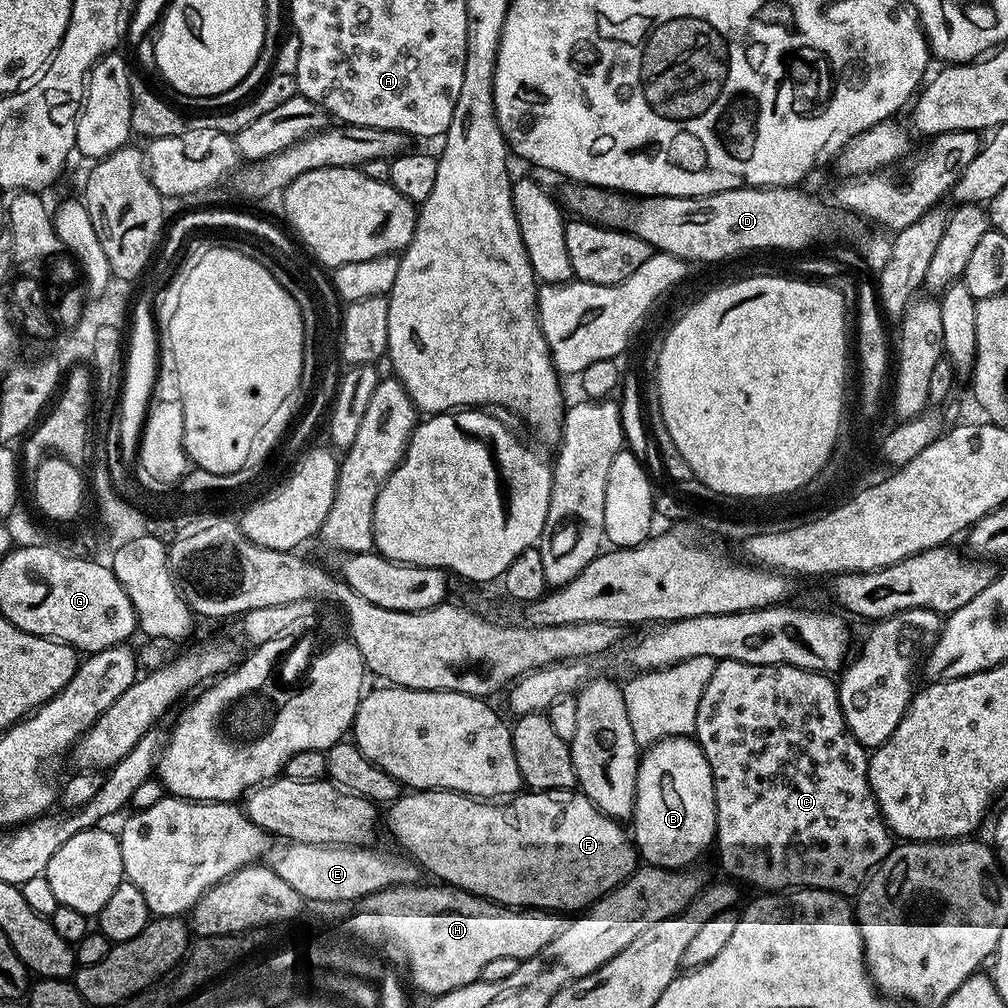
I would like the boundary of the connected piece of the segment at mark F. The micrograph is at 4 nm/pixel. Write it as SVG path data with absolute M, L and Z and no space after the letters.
M576 788L546 790L545 792L524 790L503 802L489 802L484 798L464 796L460 792L412 790L407 794L401 794L399 798L387 805L386 812L388 812L388 828L392 831L393 838L405 848L401 849L421 869L427 870L429 868L440 879L437 881L454 888L461 888L464 892L473 892L475 896L482 896L486 900L511 906L517 910L564 910L560 908L580 907L582 907L580 909L583 909L599 900L607 892L612 891L613 888L617 888L638 867L638 849L633 837L626 831L625 825L621 821L613 820L602 810L598 810L598 806L594 806L594 802L590 802L590 798Z

